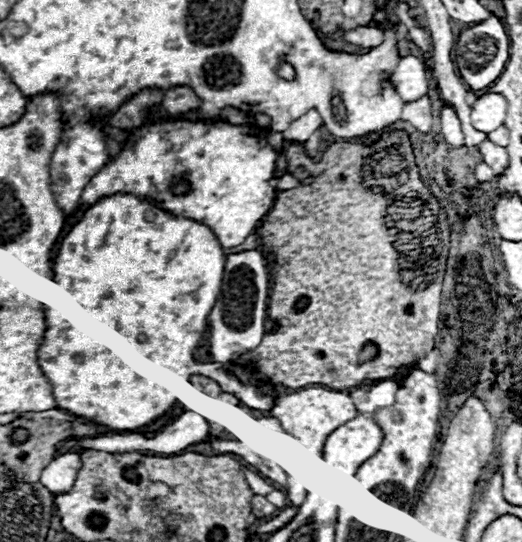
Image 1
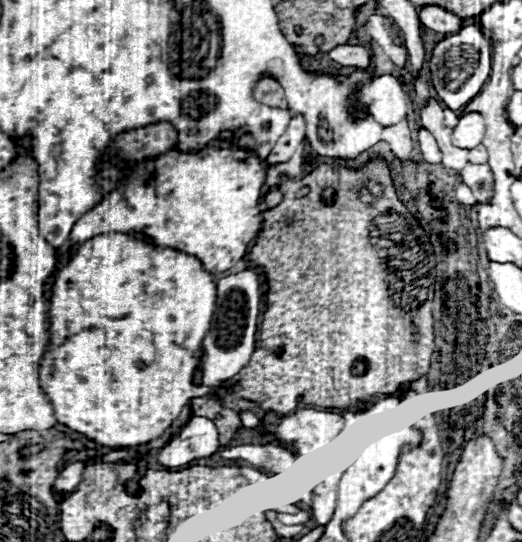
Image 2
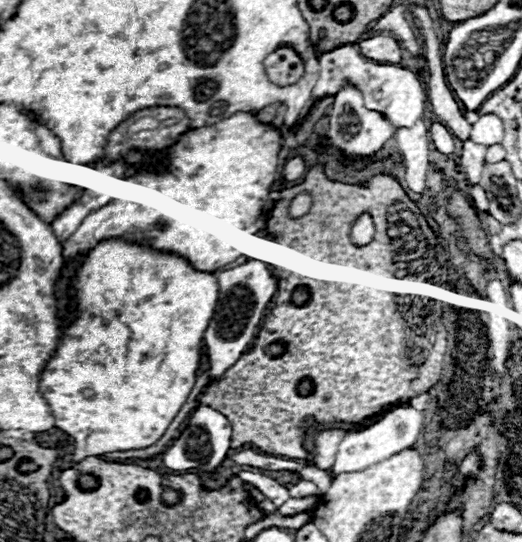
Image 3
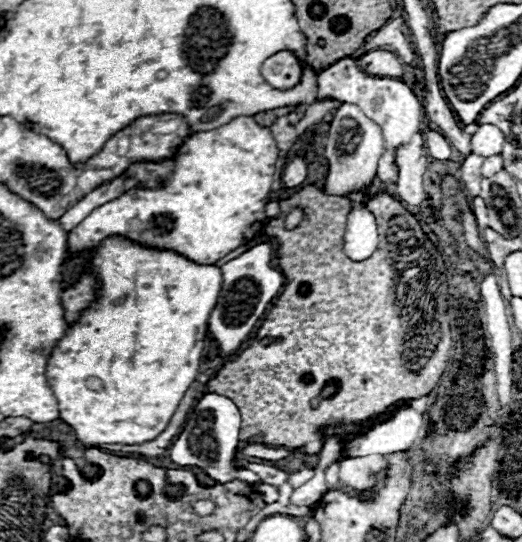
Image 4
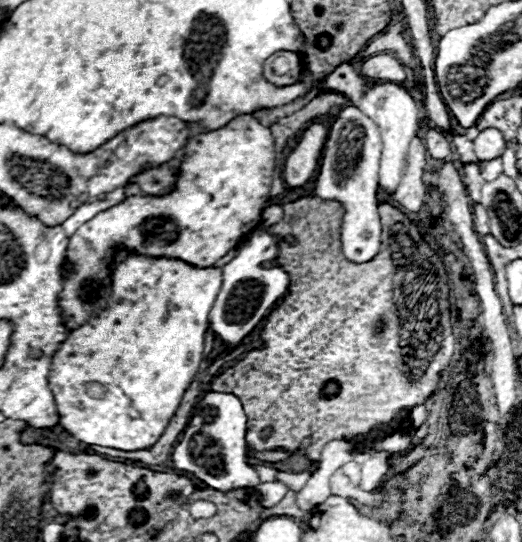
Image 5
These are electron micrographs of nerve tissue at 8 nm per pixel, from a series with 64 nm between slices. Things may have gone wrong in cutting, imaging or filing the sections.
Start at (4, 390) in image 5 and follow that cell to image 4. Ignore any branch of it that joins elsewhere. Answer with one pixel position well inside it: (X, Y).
(3, 273)

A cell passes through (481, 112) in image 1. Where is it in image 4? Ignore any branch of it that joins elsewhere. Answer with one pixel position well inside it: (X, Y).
(488, 141)

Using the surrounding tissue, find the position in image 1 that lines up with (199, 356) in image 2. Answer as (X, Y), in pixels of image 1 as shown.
(205, 330)

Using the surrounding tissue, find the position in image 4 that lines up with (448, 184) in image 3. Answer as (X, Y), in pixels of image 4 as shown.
(446, 190)

